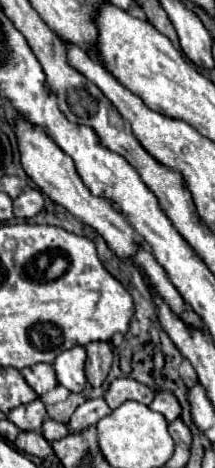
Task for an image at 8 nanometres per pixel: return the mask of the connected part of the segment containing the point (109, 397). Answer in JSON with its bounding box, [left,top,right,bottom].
[105,378,155,408]

